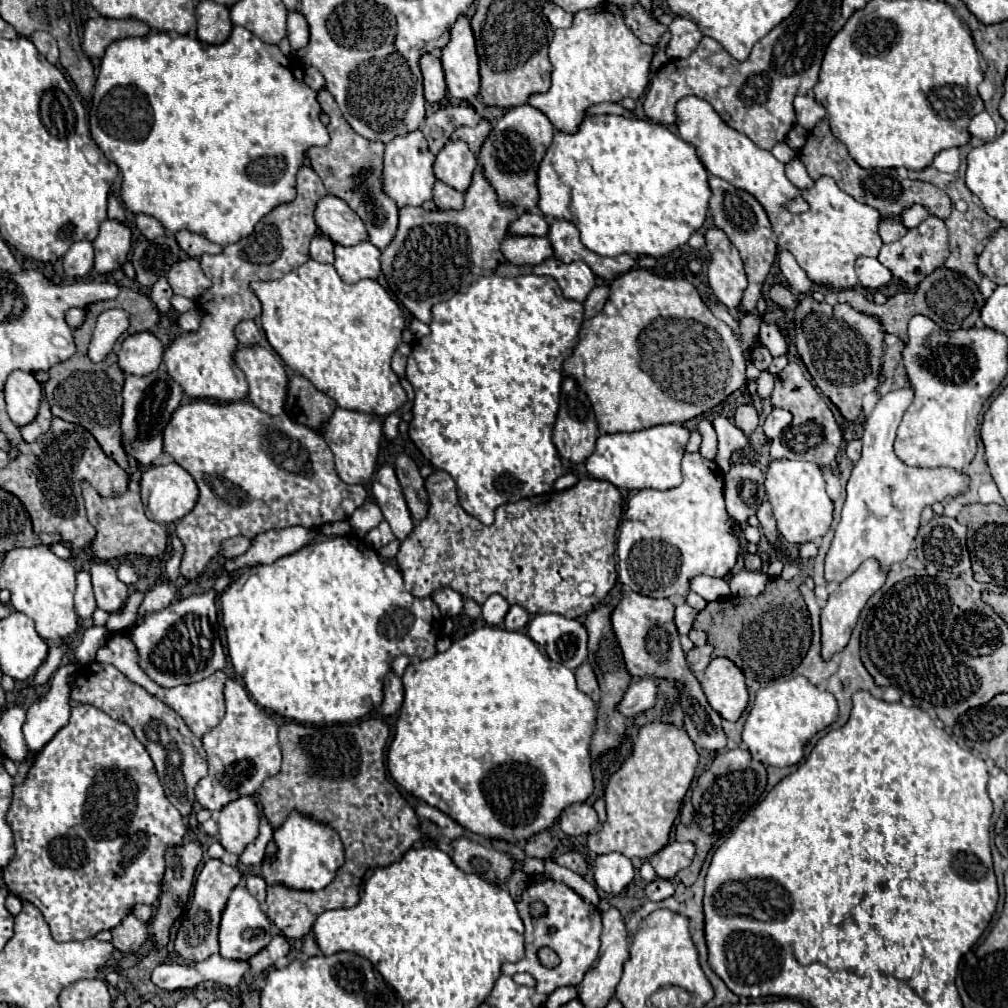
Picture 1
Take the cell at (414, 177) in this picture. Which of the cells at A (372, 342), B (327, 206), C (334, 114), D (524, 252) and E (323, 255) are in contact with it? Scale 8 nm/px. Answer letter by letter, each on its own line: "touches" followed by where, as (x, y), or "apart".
A: apart
B: apart
C: touches (383, 181)
D: apart
E: apart

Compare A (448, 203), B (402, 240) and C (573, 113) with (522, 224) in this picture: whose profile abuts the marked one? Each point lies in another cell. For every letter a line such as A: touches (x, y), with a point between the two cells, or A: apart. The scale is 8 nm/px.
A: apart
B: touches (510, 223)
C: apart

